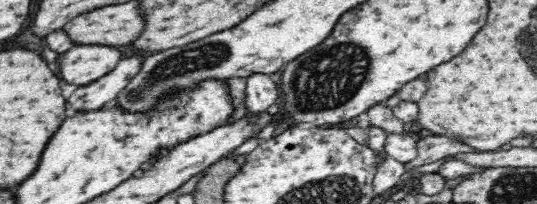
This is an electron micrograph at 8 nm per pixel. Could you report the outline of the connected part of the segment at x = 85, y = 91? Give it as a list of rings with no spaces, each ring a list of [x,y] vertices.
[[[128,56],[122,58],[113,70],[110,70],[97,78],[95,82],[89,82],[87,86],[79,86],[73,90],[67,98],[67,102],[73,106],[73,110],[99,110],[115,102],[116,96],[129,84],[129,81],[140,73],[145,56]]]

